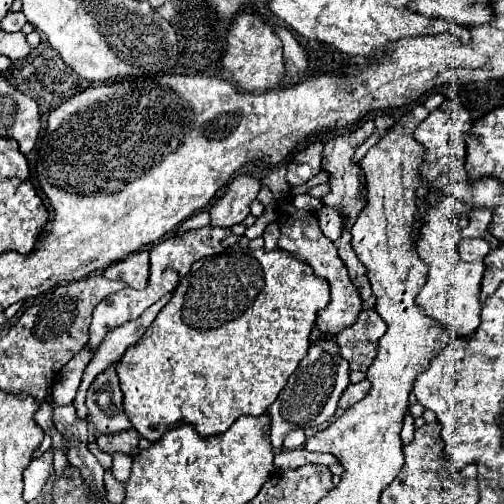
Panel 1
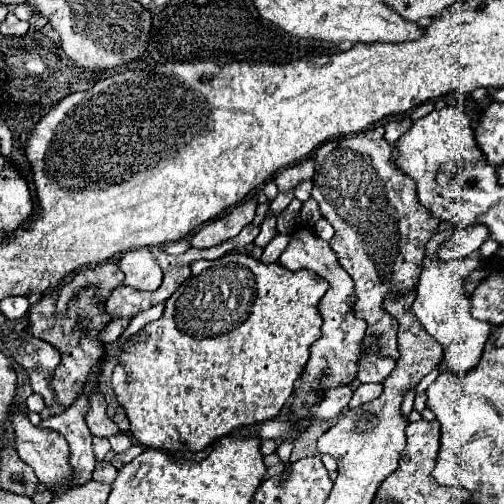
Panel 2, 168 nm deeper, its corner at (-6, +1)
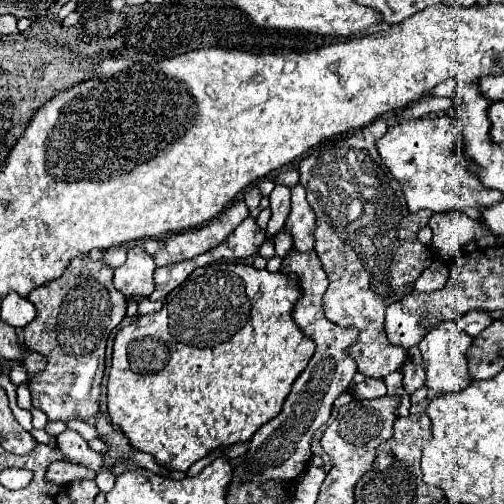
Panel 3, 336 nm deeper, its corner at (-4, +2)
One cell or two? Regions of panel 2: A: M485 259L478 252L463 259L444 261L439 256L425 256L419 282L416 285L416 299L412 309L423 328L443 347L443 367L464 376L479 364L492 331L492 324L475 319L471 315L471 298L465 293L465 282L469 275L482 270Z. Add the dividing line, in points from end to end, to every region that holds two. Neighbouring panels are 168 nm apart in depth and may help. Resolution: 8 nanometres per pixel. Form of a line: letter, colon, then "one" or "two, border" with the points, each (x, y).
A: one

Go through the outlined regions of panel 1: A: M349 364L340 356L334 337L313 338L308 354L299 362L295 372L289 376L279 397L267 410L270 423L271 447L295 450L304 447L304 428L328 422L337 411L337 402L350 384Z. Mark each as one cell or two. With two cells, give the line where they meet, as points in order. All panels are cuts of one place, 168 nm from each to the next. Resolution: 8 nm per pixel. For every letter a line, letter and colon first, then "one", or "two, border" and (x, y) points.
A: two, border (302, 429), (298, 428), (289, 431), (282, 438), (282, 446)

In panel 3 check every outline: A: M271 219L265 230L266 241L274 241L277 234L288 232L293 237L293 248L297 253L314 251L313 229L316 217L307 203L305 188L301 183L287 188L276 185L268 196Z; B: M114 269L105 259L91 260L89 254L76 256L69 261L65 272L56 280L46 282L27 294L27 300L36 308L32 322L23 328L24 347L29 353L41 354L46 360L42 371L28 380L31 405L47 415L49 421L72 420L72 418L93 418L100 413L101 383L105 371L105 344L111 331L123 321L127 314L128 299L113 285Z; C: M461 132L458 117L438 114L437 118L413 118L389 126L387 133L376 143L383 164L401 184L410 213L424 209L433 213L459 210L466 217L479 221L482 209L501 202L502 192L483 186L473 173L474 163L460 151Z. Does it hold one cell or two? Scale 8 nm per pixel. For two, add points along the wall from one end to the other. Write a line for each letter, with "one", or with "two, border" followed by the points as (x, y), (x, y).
A: two, border (290, 189), (290, 210), (283, 224), (284, 230)
B: one
C: one

